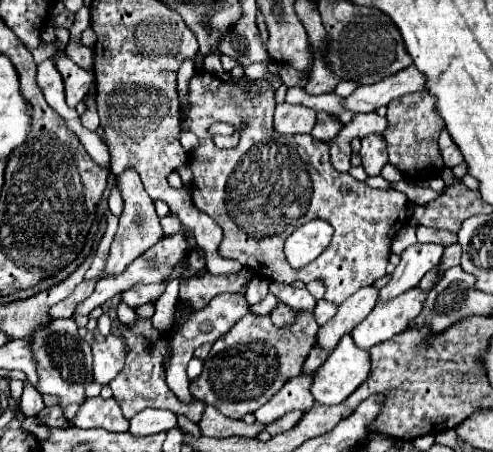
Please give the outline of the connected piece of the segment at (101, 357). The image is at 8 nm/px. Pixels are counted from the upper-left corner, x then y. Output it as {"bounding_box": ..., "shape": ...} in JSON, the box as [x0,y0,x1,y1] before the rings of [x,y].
{"bounding_box":[92,333,126,385],"shape":[[[110,333],[102,341],[92,343],[92,353],[94,353],[94,381],[102,385],[110,383],[124,367],[126,345],[122,343],[120,337]]]}

